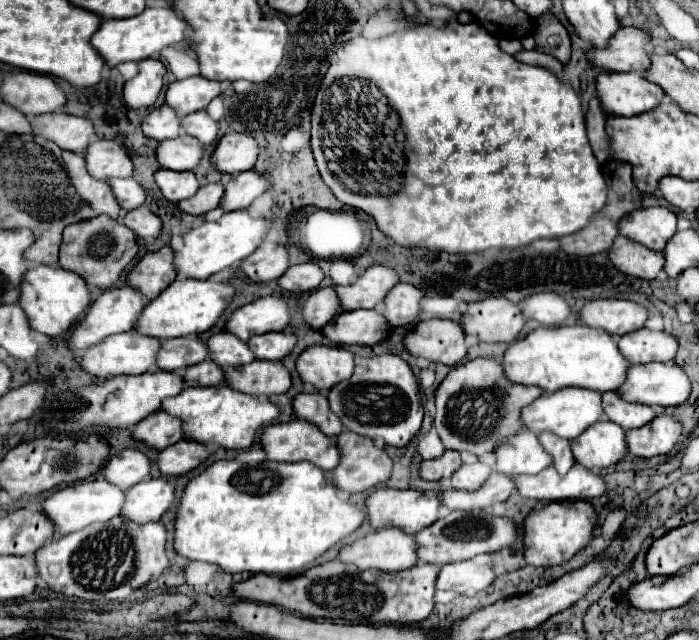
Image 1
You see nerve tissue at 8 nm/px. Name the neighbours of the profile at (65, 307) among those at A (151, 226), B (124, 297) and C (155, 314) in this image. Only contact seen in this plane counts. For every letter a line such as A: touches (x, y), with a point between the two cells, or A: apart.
A: apart
B: touches (83, 317)
C: apart

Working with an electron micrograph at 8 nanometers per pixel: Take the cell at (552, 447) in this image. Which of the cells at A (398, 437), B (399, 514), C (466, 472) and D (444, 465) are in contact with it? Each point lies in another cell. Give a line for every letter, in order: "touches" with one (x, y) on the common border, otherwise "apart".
A: apart
B: apart
C: apart
D: apart

